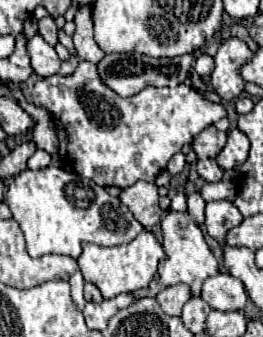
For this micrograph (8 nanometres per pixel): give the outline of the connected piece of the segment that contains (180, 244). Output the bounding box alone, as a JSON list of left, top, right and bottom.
[159,212,219,296]

